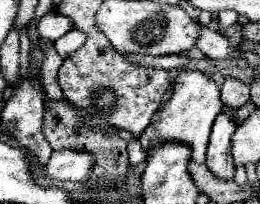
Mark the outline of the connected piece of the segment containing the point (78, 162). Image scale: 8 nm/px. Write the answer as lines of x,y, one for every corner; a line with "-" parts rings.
59,149
47,163
47,175
61,181
87,181
95,167
95,157
85,151

